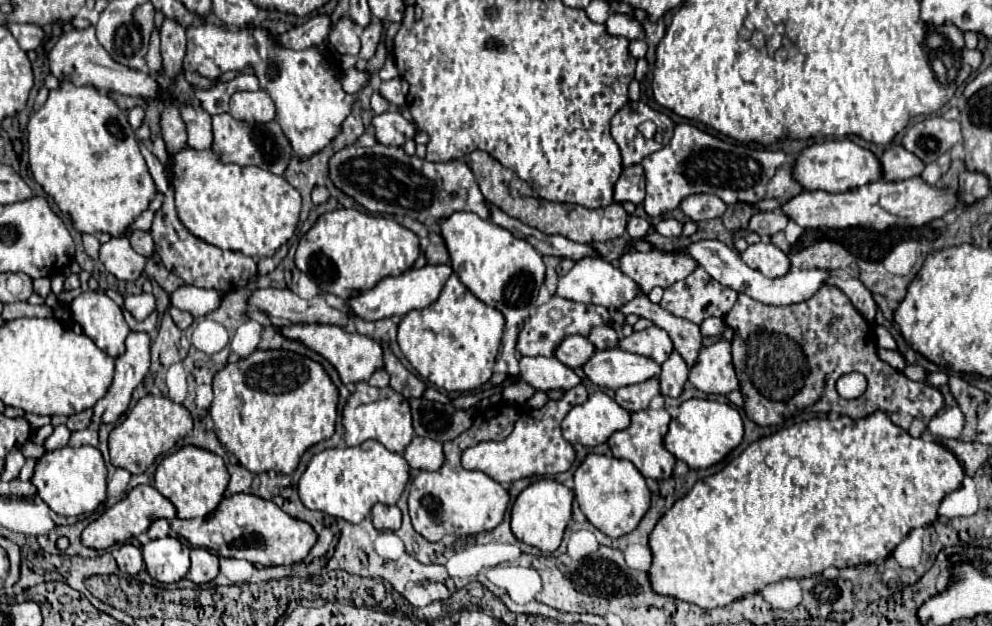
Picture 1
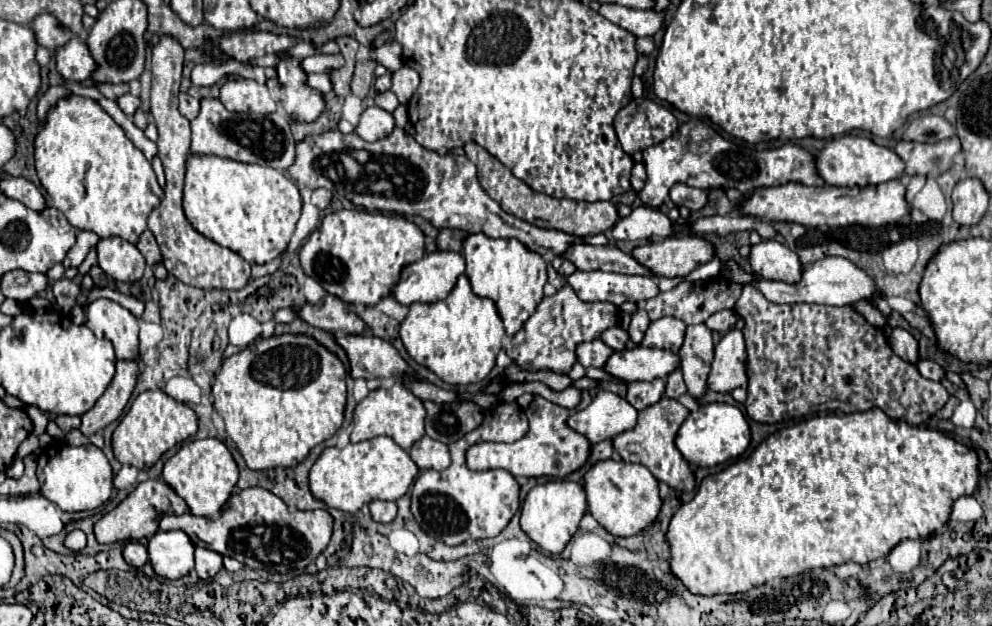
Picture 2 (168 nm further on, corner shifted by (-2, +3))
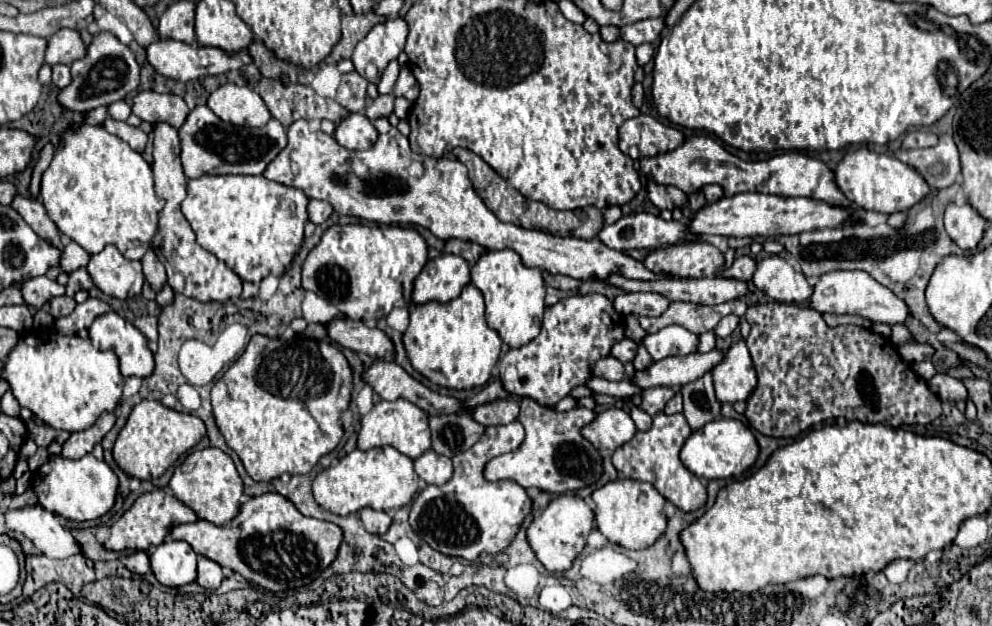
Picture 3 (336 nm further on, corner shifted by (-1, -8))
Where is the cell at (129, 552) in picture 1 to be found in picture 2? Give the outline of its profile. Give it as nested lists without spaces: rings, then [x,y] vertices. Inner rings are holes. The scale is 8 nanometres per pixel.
[[[126,542],[122,548],[122,554],[124,554],[126,564],[130,564],[134,568],[142,568],[148,562],[146,546],[142,546],[140,542]]]

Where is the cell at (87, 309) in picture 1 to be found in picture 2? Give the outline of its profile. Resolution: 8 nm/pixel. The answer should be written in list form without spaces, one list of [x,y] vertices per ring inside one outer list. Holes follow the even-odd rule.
[[[98,298],[84,310],[86,326],[114,344],[118,360],[132,360],[138,356],[138,320],[120,304]]]

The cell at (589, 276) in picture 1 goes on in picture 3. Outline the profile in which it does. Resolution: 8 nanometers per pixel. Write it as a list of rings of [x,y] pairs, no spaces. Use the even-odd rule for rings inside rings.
[[[623,293],[619,295],[613,305],[623,315],[645,315],[645,317],[659,317],[667,311],[669,299],[659,293]]]

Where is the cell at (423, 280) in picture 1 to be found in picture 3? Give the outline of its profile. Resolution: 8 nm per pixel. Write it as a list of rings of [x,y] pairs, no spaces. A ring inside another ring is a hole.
[[[443,253],[437,259],[427,261],[423,271],[415,279],[413,303],[427,301],[451,301],[459,297],[461,289],[471,281],[471,265],[459,255]]]

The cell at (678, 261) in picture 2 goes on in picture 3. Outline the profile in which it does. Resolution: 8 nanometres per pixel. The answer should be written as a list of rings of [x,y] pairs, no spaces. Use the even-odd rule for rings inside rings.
[[[689,243],[653,249],[643,263],[649,271],[655,273],[675,275],[681,279],[701,279],[717,273],[725,259],[715,245]]]

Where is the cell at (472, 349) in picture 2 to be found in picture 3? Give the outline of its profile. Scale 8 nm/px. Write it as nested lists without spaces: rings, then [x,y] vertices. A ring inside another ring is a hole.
[[[469,283],[457,299],[447,303],[429,301],[423,305],[413,305],[411,323],[403,333],[403,345],[411,365],[431,383],[451,389],[471,389],[489,381],[503,341],[497,331],[487,327],[483,295]]]

